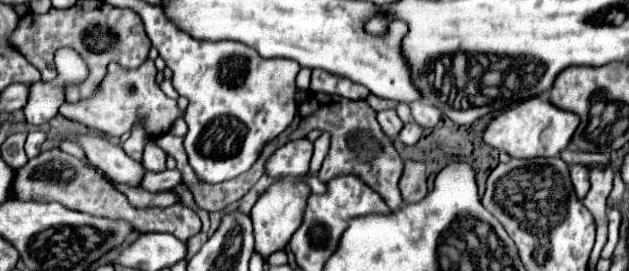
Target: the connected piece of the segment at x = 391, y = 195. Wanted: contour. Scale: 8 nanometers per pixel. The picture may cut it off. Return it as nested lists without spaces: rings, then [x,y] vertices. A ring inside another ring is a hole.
[[[310,94],[308,102],[304,102],[298,112],[304,112],[306,132],[312,128],[330,132],[330,152],[318,172],[318,178],[322,182],[352,174],[356,178],[362,178],[374,192],[378,192],[382,200],[390,206],[390,210],[398,210],[404,204],[398,188],[398,180],[402,176],[402,158],[398,156],[392,140],[382,132],[376,120],[376,112],[368,106],[366,100],[348,100],[330,94]]]

